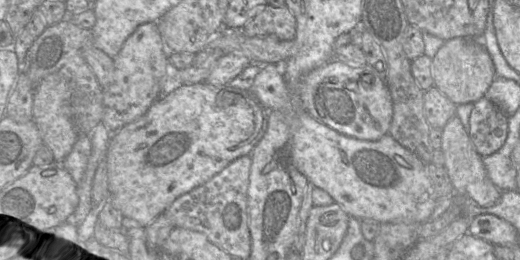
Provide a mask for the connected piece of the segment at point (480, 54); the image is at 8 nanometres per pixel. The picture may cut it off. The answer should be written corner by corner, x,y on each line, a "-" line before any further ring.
457,37
446,40
432,58
434,86
456,105
475,103
485,96
496,78
493,60
480,40

